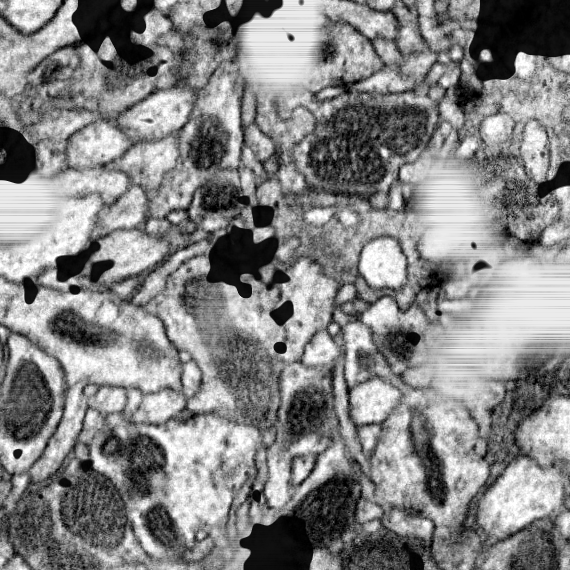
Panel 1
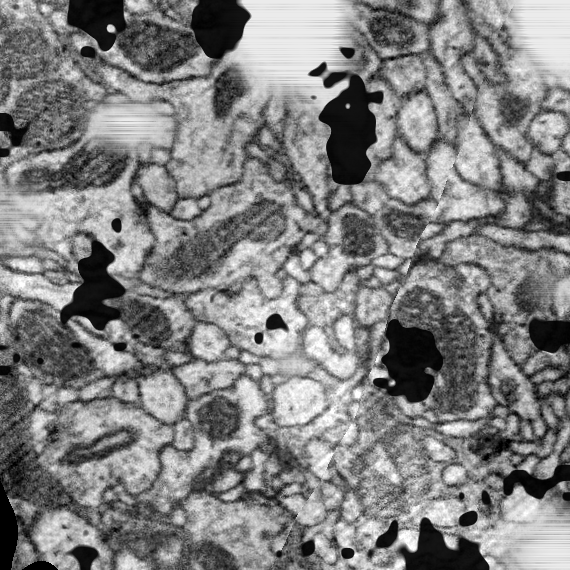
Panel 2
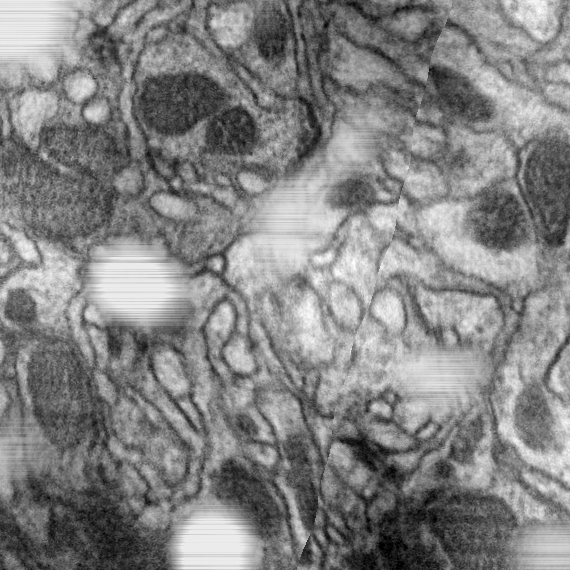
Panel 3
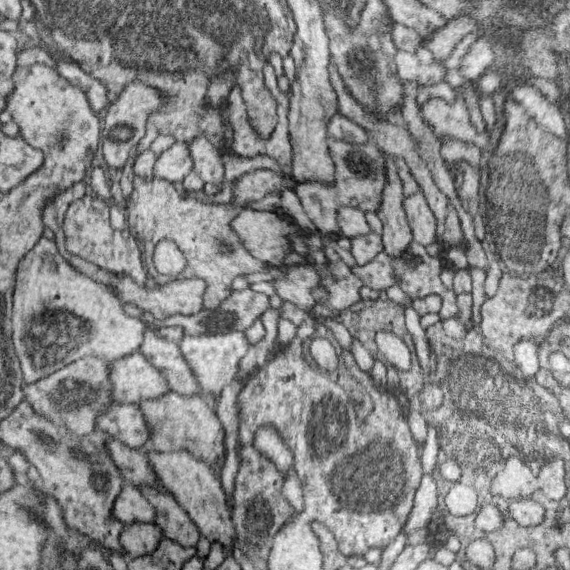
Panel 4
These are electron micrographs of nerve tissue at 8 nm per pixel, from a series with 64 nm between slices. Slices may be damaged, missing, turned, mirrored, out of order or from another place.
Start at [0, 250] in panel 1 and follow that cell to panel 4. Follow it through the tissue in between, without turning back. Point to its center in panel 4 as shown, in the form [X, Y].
[59, 316]

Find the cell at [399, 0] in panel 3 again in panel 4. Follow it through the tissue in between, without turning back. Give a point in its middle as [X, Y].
[141, 538]

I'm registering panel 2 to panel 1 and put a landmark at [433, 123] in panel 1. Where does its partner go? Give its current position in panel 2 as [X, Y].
[458, 413]

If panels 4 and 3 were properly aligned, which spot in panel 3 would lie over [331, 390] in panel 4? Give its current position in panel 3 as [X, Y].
[237, 153]

